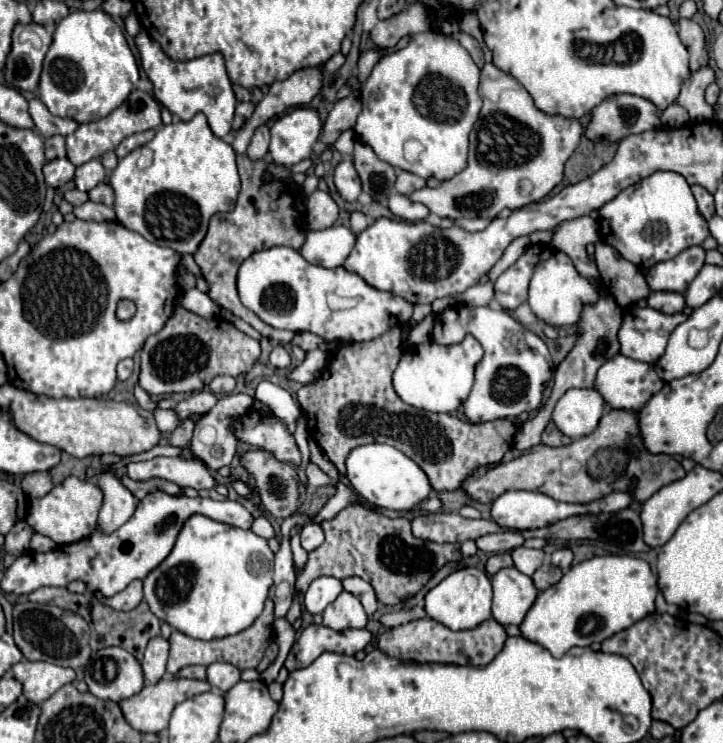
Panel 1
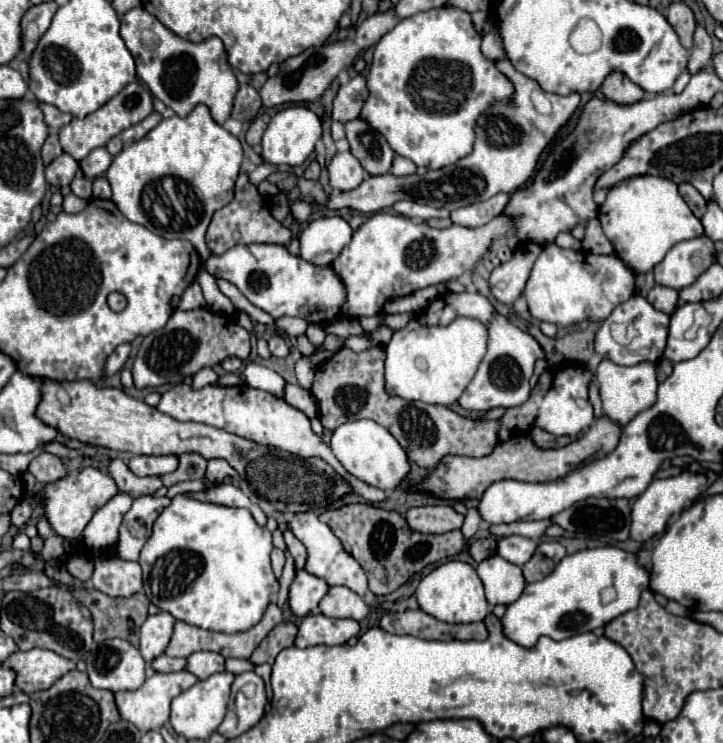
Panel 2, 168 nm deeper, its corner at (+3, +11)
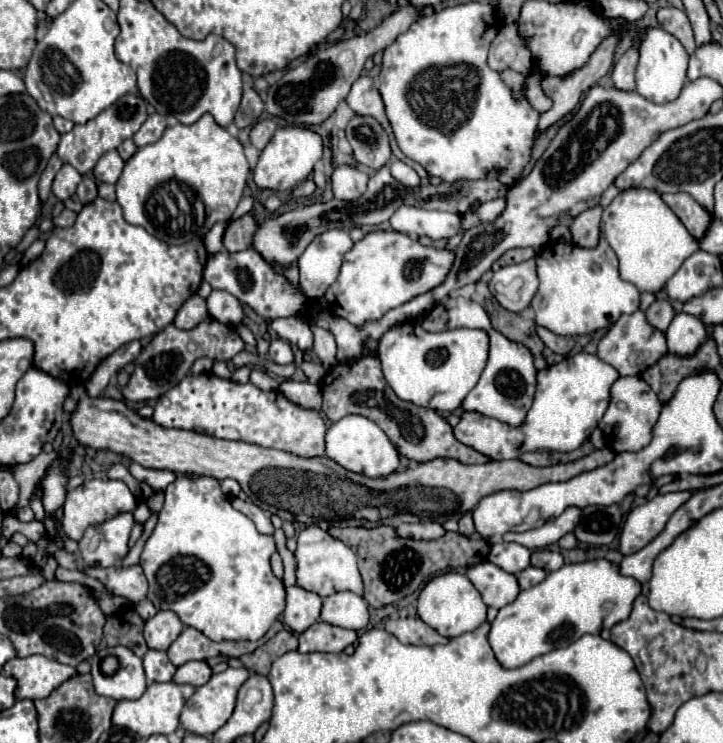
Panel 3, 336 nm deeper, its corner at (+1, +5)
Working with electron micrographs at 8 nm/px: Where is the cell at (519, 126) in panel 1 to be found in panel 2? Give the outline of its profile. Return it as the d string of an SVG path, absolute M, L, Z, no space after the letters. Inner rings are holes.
M499 58L495 62L501 74L505 74L513 84L513 96L507 102L497 102L493 108L481 114L475 128L475 146L473 152L461 158L453 166L445 166L441 170L429 170L425 176L411 174L411 176L369 176L361 186L349 192L333 194L329 200L329 208L353 208L363 214L375 214L383 208L393 206L397 200L415 200L419 204L429 204L435 208L457 210L475 202L489 200L491 196L505 192L513 194L521 186L525 186L531 176L535 174L537 162L541 152L547 148L551 138L569 122L573 112L579 106L579 94L571 96L557 96L545 94L543 96L551 102L551 112L543 114L531 102L531 96L539 90L539 84L521 72L517 72L507 58Z

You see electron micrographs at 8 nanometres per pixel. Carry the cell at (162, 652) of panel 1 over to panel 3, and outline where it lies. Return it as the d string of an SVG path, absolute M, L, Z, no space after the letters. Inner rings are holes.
M161 610L145 622L143 634L149 648L167 650L175 642L175 638L181 634L181 630L183 630L183 622L179 620L179 616L171 610Z

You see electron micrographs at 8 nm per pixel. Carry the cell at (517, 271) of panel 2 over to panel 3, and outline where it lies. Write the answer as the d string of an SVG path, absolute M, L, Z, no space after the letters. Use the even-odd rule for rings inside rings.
M535 258L493 272L489 282L489 290L495 300L511 312L523 312L531 304L537 286L539 280L535 272Z

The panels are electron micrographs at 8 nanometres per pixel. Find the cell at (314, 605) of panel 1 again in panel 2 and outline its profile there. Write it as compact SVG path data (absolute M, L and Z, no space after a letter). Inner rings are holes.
M299 570L289 588L289 606L293 614L307 616L315 612L319 600L327 594L327 590L329 590L329 584L323 578L313 576L307 570Z

